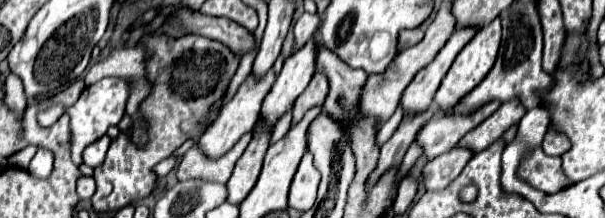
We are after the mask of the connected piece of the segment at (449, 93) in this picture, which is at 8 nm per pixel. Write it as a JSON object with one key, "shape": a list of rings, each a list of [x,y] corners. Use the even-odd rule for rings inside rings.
{"shape":[[[493,19],[487,27],[479,29],[475,33],[475,37],[461,49],[461,53],[457,55],[457,59],[453,61],[449,73],[443,77],[441,87],[435,93],[435,103],[441,111],[447,111],[449,107],[453,107],[461,97],[465,97],[477,83],[481,83],[485,79],[485,75],[489,73],[489,69],[495,63],[497,51],[499,51],[499,43],[501,43],[501,19]]]}

